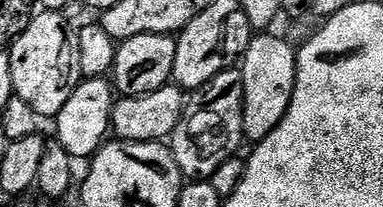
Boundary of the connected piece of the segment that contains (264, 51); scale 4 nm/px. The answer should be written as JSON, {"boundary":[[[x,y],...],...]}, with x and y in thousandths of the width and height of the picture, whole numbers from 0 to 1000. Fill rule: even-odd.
{"boundary":[[[708,169],[658,174],[645,251],[629,280],[634,338],[634,657],[648,686],[689,681],[744,575],[755,536],[755,498],[765,478],[770,415],[773,222],[760,222],[739,179],[697,179]]]}

